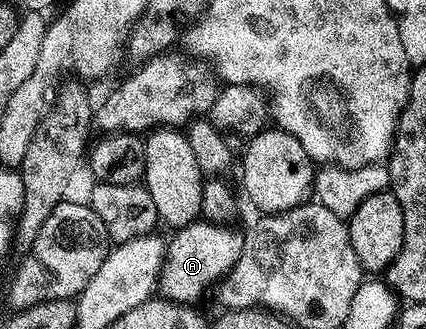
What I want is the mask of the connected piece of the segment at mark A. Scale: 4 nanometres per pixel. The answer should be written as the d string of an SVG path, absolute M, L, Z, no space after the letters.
M197 219L183 225L182 228L175 230L167 242L164 251L164 261L160 268L160 277L158 280L158 293L161 298L174 301L178 305L191 306L198 300L208 288L215 286L223 277L238 263L238 255L242 255L242 243L244 242L244 233L227 225L215 225L203 219Z

